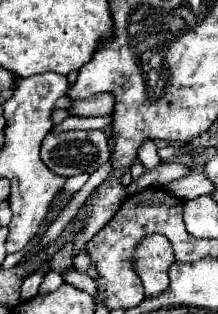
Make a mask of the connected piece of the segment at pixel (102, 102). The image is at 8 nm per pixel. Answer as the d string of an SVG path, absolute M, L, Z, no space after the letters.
M102 92L96 96L90 96L88 100L74 100L74 106L68 110L72 116L104 116L110 114L116 100L110 92Z

